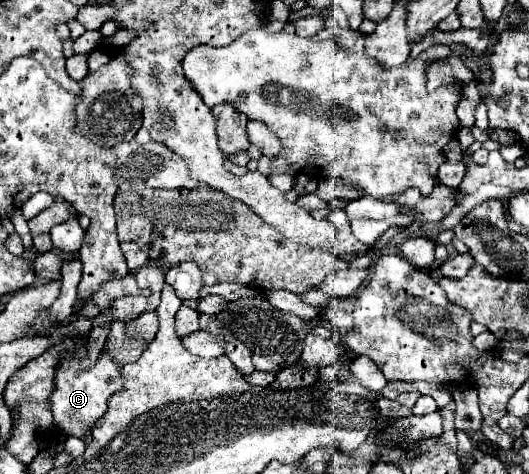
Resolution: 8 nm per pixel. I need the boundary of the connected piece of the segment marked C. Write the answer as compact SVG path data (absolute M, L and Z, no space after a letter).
M77 340L77 350L61 362L55 374L57 388L51 394L55 430L63 430L67 436L77 436L77 438L83 438L85 432L95 426L95 422L107 412L107 402L111 394L123 388L121 368L115 366L115 362L111 362L111 358L107 358L105 354L99 356L99 360L91 370L81 368L79 360L85 356L85 346L87 346L87 340Z

